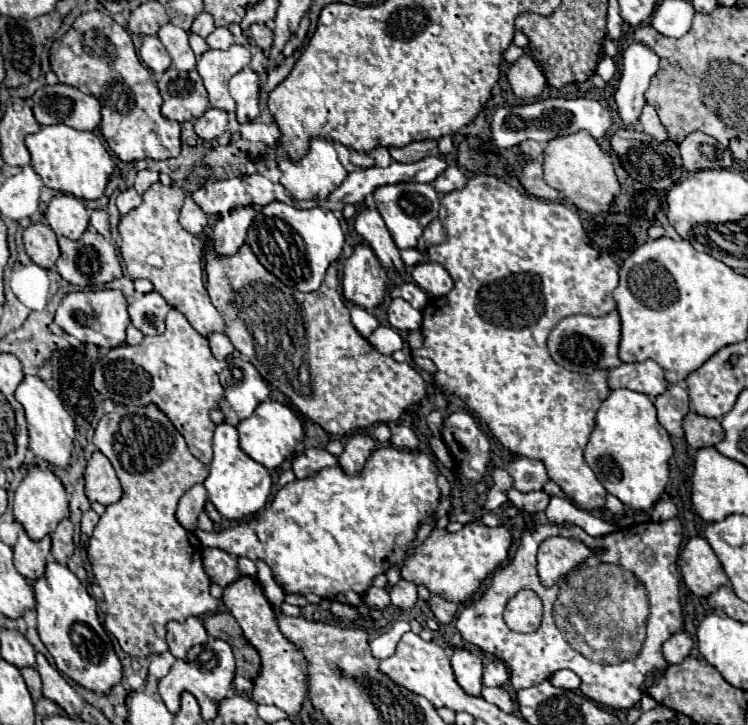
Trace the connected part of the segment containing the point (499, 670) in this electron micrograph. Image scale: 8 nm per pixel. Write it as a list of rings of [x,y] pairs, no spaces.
[[[500,659],[490,661],[490,663],[484,667],[484,677],[482,677],[482,681],[484,681],[486,687],[502,687],[502,685],[508,681],[508,669],[506,669],[506,665],[502,665]]]

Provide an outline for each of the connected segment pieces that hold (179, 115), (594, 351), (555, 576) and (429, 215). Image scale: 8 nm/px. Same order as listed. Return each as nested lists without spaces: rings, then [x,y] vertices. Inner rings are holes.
[[[166,69],[162,79],[158,79],[162,103],[162,115],[166,119],[184,123],[202,117],[210,107],[208,93],[196,71],[180,73],[176,69]]]
[[[610,311],[608,315],[602,317],[590,317],[590,315],[570,315],[562,319],[556,329],[548,337],[548,349],[554,361],[568,371],[576,373],[590,373],[596,369],[612,369],[622,365],[618,361],[618,341],[622,339],[620,333],[620,321],[618,321],[618,311]]]
[[[550,537],[540,545],[538,551],[538,575],[544,585],[554,585],[562,575],[566,575],[572,567],[582,563],[588,555],[598,553],[596,549],[588,549],[586,545],[564,539]]]
[[[400,183],[400,185],[382,185],[374,191],[374,201],[376,201],[376,209],[380,211],[394,243],[398,245],[398,249],[408,249],[408,247],[416,247],[418,239],[424,231],[424,227],[438,217],[440,211],[440,199],[438,193],[432,185],[426,183]]]

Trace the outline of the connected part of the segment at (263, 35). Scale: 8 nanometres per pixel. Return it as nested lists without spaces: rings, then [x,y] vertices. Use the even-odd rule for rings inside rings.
[[[260,23],[252,25],[252,27],[250,27],[250,35],[252,35],[252,39],[256,41],[256,45],[258,45],[260,49],[270,49],[272,39],[274,39],[274,33],[272,33],[266,25],[260,25]]]

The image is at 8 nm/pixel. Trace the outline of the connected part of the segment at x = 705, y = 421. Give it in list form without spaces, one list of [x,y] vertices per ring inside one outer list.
[[[690,411],[684,417],[684,433],[686,433],[684,437],[686,437],[688,445],[692,445],[694,449],[714,447],[724,437],[724,429],[722,429],[720,421],[702,417],[702,415],[694,413],[694,411]]]

